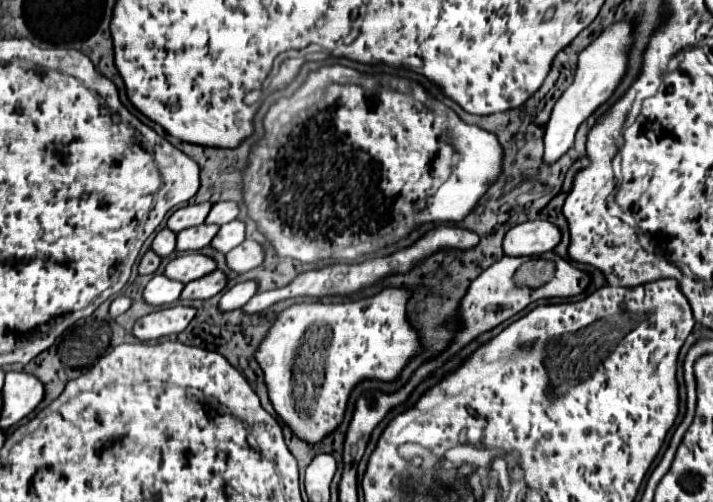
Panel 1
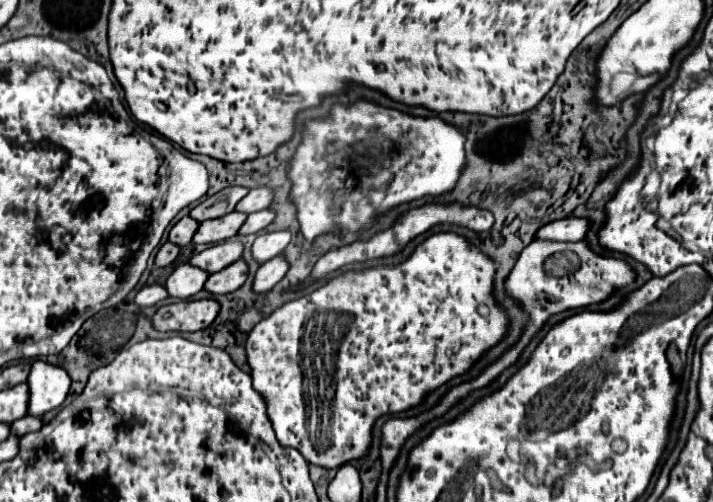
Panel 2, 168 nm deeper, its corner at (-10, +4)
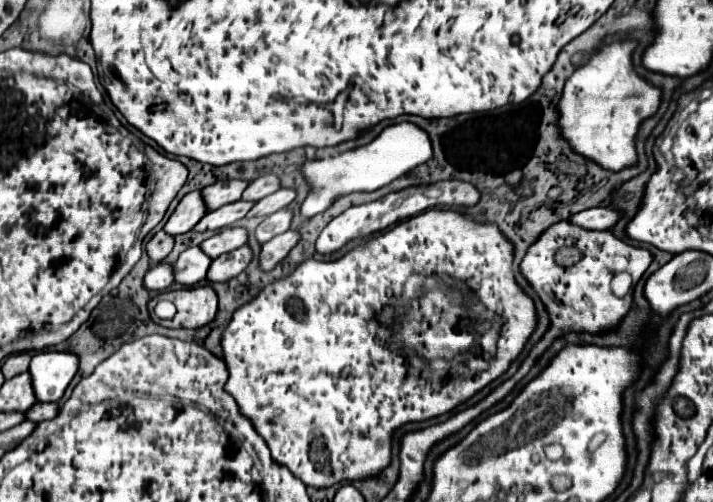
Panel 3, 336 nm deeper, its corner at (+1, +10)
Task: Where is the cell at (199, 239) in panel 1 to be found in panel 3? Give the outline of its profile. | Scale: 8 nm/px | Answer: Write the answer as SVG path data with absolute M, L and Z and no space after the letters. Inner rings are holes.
M237 200L237 202L231 202L227 206L221 206L213 212L207 212L207 216L203 216L197 224L195 224L195 232L205 232L205 230L221 230L221 228L227 228L231 224L235 224L237 220L241 220L249 210L251 210L253 202L243 202L243 200Z

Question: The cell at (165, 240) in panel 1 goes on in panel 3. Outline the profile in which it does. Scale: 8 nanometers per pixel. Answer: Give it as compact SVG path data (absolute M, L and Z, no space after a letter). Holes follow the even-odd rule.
M191 192L187 194L179 206L175 208L175 212L169 216L167 224L163 226L163 230L171 236L177 236L177 234L185 234L189 232L203 216L205 216L205 204L201 200L201 194L199 192Z

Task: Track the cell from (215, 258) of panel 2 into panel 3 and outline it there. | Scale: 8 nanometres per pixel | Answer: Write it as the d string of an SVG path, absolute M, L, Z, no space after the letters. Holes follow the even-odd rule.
M225 228L219 234L201 242L201 250L209 258L217 258L221 254L233 252L233 248L241 248L245 242L247 242L247 230L245 228Z

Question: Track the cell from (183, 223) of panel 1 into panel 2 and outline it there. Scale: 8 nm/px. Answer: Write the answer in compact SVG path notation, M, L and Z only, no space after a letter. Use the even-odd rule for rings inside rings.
M232 186L232 188L224 188L214 196L208 196L204 202L200 202L196 208L192 208L190 216L198 218L198 222L204 220L212 220L212 218L220 218L228 212L232 212L236 208L236 204L248 194L248 188L240 188L240 186Z

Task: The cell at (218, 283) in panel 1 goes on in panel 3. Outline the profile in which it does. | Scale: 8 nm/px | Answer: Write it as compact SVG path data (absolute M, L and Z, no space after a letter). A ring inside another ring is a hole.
M241 246L229 254L223 254L215 258L207 270L207 280L209 282L229 282L231 278L239 276L251 260L251 250L249 246Z

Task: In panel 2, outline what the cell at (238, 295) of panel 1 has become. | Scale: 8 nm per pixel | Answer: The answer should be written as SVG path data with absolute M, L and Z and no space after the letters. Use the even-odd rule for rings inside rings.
M284 254L270 258L268 262L264 262L264 264L258 268L256 280L254 280L254 290L256 290L256 292L270 290L274 284L278 284L278 282L286 276L288 268L290 268L290 264L288 264L288 260L286 260Z

